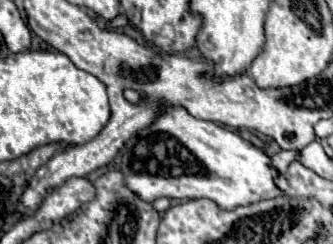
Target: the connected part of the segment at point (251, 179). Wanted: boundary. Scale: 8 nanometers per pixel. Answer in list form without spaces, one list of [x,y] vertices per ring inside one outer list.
[[[164,106],[156,120],[138,130],[132,140],[122,150],[120,170],[130,190],[138,192],[142,200],[156,200],[160,196],[174,200],[208,198],[230,210],[278,196],[274,184],[276,170],[268,164],[270,160],[260,148],[216,122],[194,118],[182,106]]]

